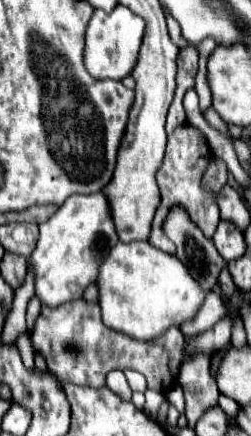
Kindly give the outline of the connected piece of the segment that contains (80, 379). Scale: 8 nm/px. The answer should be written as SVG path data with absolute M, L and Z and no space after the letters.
M78 298L76 302L68 302L68 306L42 306L42 312L36 320L36 326L32 330L32 342L34 348L40 350L48 362L48 370L54 372L62 382L72 382L78 386L90 386L90 388L104 388L106 386L106 374L110 370L138 370L146 376L148 380L148 388L156 390L156 392L168 392L172 388L172 382L176 382L180 368L184 364L184 358L192 358L196 354L202 352L216 352L220 348L224 348L230 340L230 318L224 316L220 318L214 328L200 332L192 338L186 340L186 344L182 342L182 348L172 350L170 356L170 366L154 366L150 364L150 356L148 356L148 344L150 342L140 342L140 340L132 340L128 338L128 334L120 334L116 330L108 330L108 326L104 326L102 316L100 316L100 306L96 302L86 302L84 298Z

